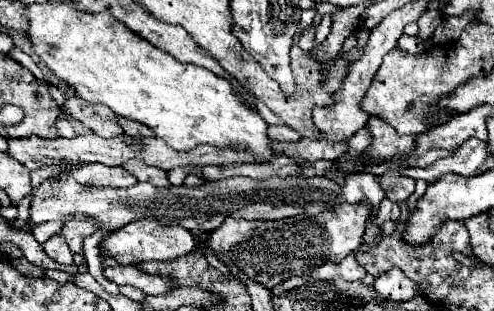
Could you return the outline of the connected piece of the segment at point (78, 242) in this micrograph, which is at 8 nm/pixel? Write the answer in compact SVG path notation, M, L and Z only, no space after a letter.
M69 220L63 224L63 228L59 230L59 236L65 238L67 246L71 248L71 252L83 252L83 240L85 236L93 234L97 230L97 224L93 224L91 220Z

